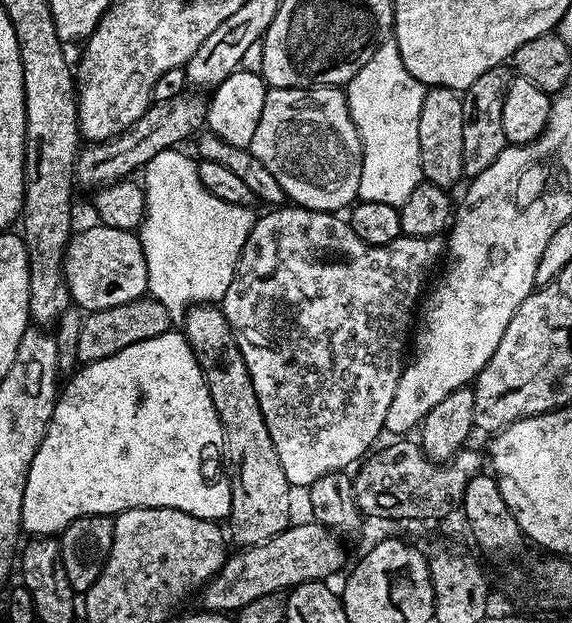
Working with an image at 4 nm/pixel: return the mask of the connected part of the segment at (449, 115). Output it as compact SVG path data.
M432 87L427 92L421 105L421 117L417 121L417 141L421 149L421 169L423 179L426 182L437 185L444 189L451 189L458 179L464 178L463 174L463 154L465 153L461 129L465 125L463 116L463 97L460 92L449 89L448 87Z

